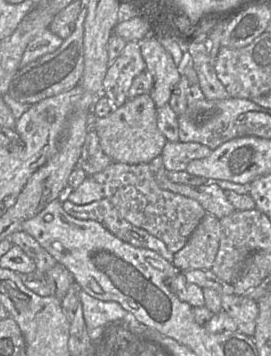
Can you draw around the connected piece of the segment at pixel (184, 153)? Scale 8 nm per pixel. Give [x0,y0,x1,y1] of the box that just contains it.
[160,141,211,171]

